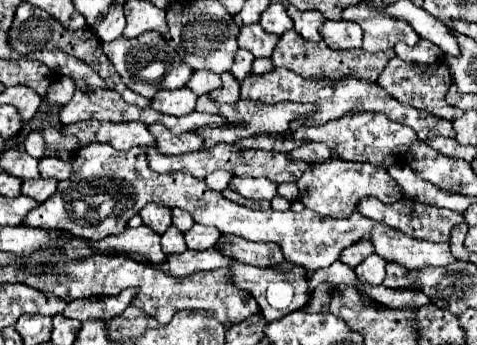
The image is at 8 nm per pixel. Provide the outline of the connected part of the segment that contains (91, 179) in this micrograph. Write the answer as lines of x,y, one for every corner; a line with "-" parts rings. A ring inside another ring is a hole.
91,143
73,153
71,167
73,167
73,175
67,181
59,181
57,191
39,207
35,207
35,211
31,211
29,217
25,217
21,225
39,227
39,229
61,229
81,239
101,241
103,237
121,233
127,227
127,221
133,215
137,215
147,203
157,203
169,209
173,207
185,209
191,213
195,223
213,225
223,235
239,235
251,241
273,241
283,249
283,255
287,257
287,261
301,265
309,271
329,267
333,261
339,259
339,253
345,247
357,243
365,235
373,239
373,247
377,255
381,255
385,261
397,261
409,271
429,267
429,265
443,267
455,261
455,257
451,255
449,243
431,243
431,241
409,237
401,233
399,229
393,229
393,227
387,227
383,223
363,217
359,211
355,211
347,219
333,219
333,217
323,217
309,209
295,213
291,209
259,211
259,209
241,207
225,199
221,193
207,189
205,181
199,181
187,173
151,171
147,165
147,149
143,147
133,147
129,151
119,153
111,149
109,145
-
99,187
109,187
109,193
99,195

